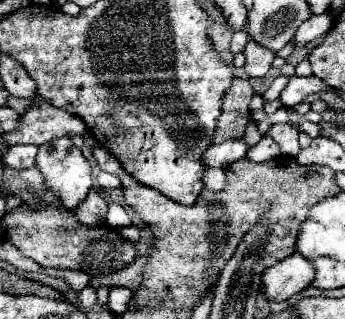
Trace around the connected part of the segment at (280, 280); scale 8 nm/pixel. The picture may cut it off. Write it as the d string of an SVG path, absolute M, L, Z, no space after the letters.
M293 254L285 258L283 262L277 262L271 268L265 268L263 272L263 284L269 300L285 302L311 286L315 278L313 264L307 258L301 258L301 254Z

